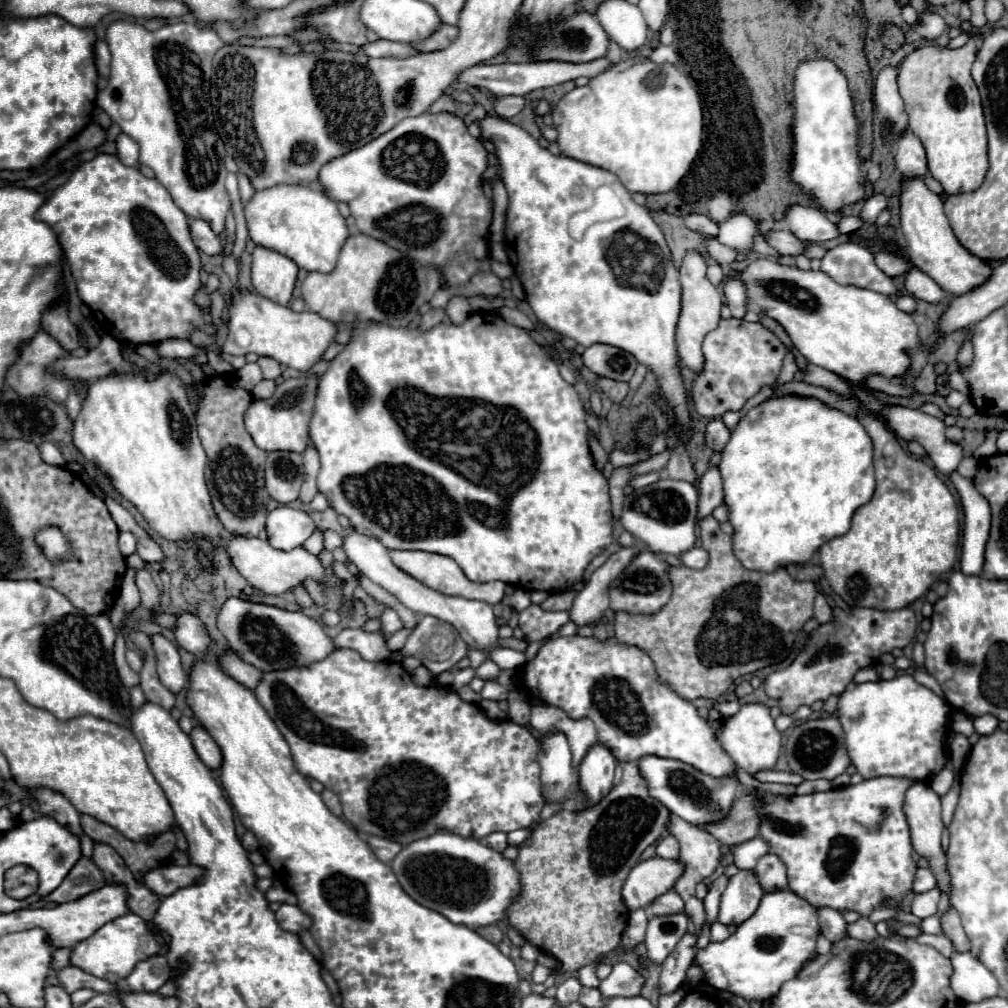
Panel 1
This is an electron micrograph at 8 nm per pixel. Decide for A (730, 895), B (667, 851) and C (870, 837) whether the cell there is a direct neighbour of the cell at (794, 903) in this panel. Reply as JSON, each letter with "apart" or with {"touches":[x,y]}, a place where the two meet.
{"A":{"touches":[752,914]},"B":"apart","C":{"touches":[802,898]}}

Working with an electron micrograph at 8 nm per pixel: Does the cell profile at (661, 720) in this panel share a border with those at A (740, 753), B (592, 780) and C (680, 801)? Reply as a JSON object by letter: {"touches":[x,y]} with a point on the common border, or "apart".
{"A":{"touches":[726,752]},"B":{"touches":[609,750]},"C":{"touches":[687,764]}}

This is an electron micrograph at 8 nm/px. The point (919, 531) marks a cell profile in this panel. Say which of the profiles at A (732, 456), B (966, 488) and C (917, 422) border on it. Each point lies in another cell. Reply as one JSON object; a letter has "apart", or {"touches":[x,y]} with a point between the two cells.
{"A":{"touches":[874,479]},"B":{"touches":[959,534]},"C":{"touches":[891,429]}}

